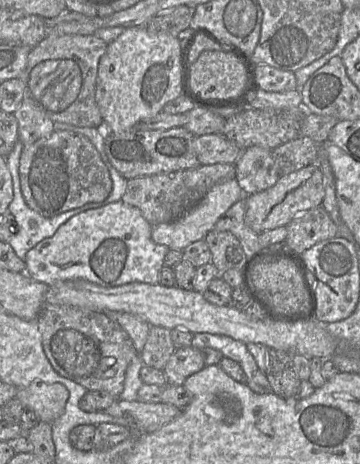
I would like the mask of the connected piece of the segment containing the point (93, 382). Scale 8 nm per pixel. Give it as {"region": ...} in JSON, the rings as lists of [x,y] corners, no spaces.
{"region":[[[44,303],[37,318],[43,351],[54,370],[88,391],[104,390],[120,398],[126,370],[139,355],[131,337],[120,324],[104,313],[78,307]]]}

